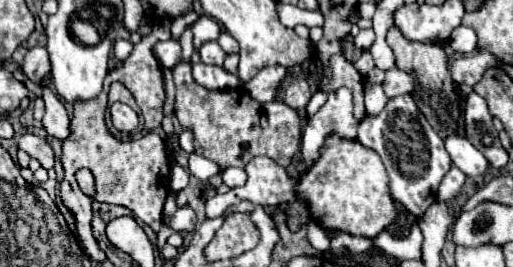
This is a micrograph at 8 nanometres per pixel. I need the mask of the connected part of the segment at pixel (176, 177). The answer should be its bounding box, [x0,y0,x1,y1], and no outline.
[170,164,188,192]

